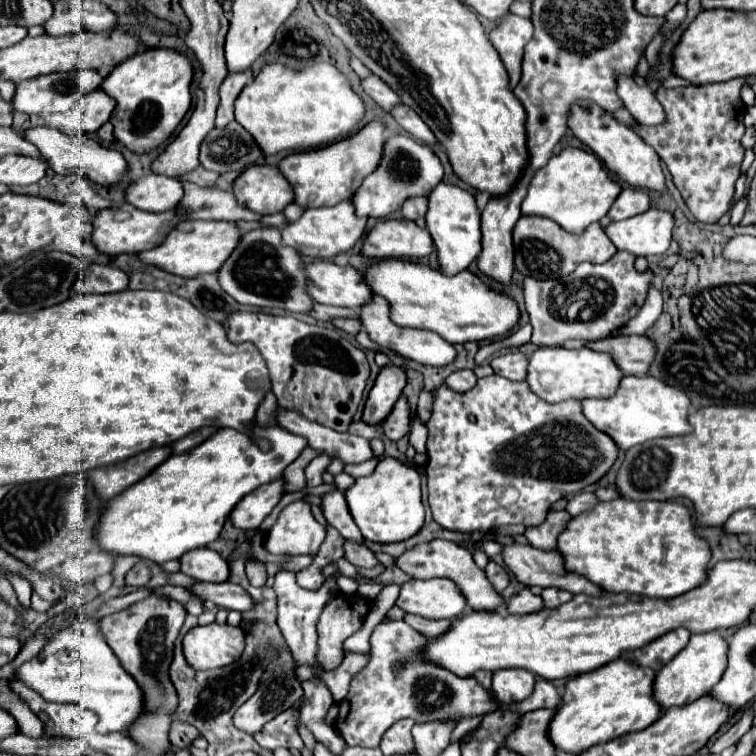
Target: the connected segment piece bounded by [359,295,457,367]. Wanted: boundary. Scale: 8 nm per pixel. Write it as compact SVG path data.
M375 295L371 303L363 305L361 311L359 311L359 317L361 317L361 323L363 327L367 329L369 337L381 345L381 347L387 347L403 357L409 357L413 361L419 361L423 365L433 365L433 367L445 367L449 363L453 363L457 359L457 351L451 343L443 341L443 337L439 337L437 333L431 333L431 331L425 331L425 329L407 329L407 327L399 327L391 321L389 317L389 309L391 305L387 305L387 301L383 301L383 297Z

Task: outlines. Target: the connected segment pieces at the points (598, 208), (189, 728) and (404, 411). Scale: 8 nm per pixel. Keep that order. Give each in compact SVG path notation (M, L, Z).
M565 147L559 155L553 155L549 163L539 169L529 185L529 193L521 205L523 215L537 215L557 221L569 233L583 233L585 227L607 215L611 203L621 193L621 185L609 177L601 167L601 159L589 151Z
M173 721L171 723L171 729L169 729L169 741L173 747L179 747L179 749L187 749L191 745L193 739L199 737L199 731L193 727L193 725L187 725L187 723L181 723L181 721Z
M405 395L399 397L399 401L395 403L393 411L389 413L389 417L381 423L383 431L389 439L399 441L401 437L405 437L409 433L409 423L411 423L411 411L409 411L409 401Z

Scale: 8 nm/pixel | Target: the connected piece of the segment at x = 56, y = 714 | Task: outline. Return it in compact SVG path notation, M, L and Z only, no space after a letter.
M11 681L11 685L15 685L15 689L11 691L17 693L23 701L27 701L31 711L43 719L47 733L61 737L81 737L87 733L95 733L97 713L91 713L89 709L81 709L79 705L43 701L39 693L23 687L21 681Z

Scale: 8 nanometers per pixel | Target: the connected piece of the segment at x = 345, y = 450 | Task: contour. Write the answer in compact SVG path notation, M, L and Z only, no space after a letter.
M279 409L277 421L283 429L301 435L307 439L307 445L319 451L321 455L329 455L341 459L343 463L361 463L373 457L369 441L351 433L339 433L335 429L323 427L319 423L307 421L299 411Z

